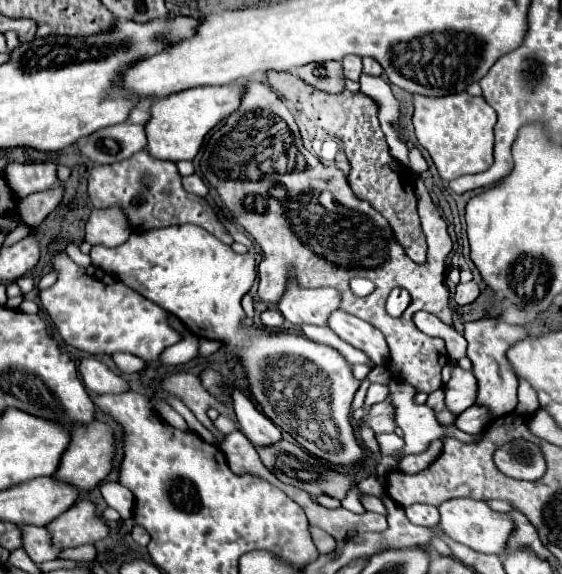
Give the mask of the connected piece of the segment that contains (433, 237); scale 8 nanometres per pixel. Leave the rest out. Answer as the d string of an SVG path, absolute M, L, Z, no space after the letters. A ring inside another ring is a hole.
M259 81L243 83L239 109L225 119L225 125L203 147L201 173L217 189L233 219L263 251L263 261L257 267L257 295L261 301L279 305L289 279L305 289L335 287L341 293L341 311L365 319L385 335L389 345L385 369L391 379L401 379L419 393L431 393L443 385L439 373L449 361L445 343L423 335L411 323L415 311L426 310L453 326L445 285L445 259L451 251L451 237L421 179L415 183L415 196L427 239L427 261L417 265L399 247L385 217L351 191L345 175L335 167L323 165L303 147L293 115L277 93ZM353 277L371 279L375 291L367 297L357 297L349 289ZM393 287L403 287L411 293L411 305L397 319L385 311L385 299Z

